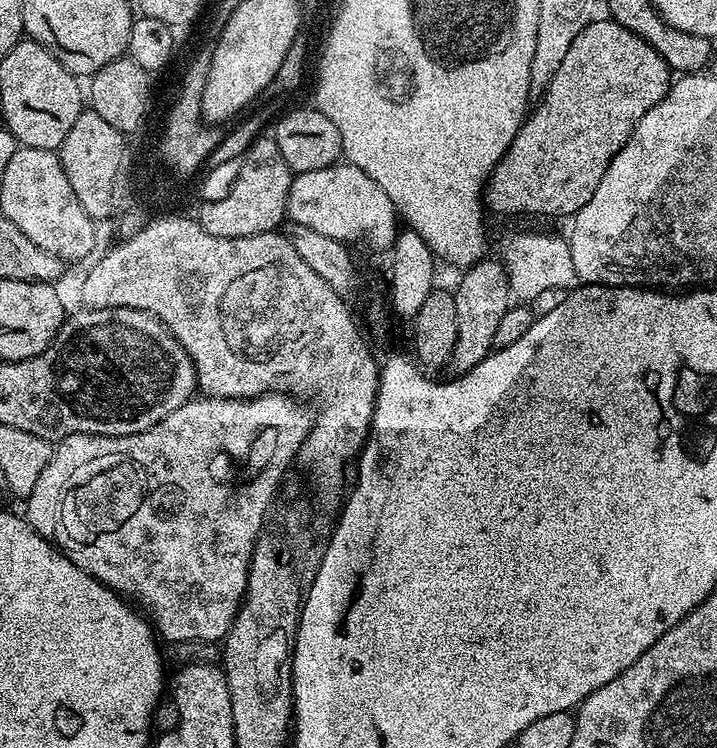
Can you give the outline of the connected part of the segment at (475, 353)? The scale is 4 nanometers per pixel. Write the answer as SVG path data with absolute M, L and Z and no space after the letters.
M485 258L477 264L463 269L460 281L452 292L454 306L458 310L458 338L454 342L450 368L453 373L468 372L478 362L482 362L493 351L494 334L498 330L498 322L502 322L502 314L510 306L510 293L507 282L507 270L499 259Z

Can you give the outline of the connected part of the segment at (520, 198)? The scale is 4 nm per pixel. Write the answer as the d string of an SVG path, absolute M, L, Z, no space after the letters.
M593 19L582 34L570 42L570 50L566 50L562 66L558 66L544 95L539 97L537 104L540 105L537 108L535 105L524 117L524 124L514 142L490 174L483 199L489 213L501 212L504 216L516 216L519 212L529 212L532 216L575 216L582 206L586 206L586 202L590 202L602 174L606 174L606 166L610 166L614 154L622 150L642 114L658 106L658 102L662 102L668 93L674 76L658 50L615 20L600 19Z

